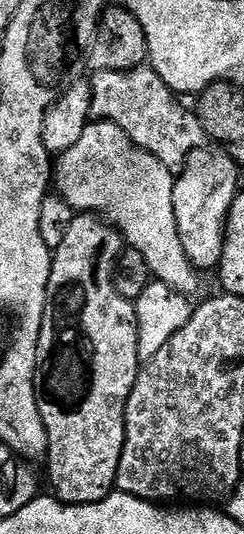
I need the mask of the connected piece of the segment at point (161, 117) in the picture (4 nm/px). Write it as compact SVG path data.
M146 63L138 69L93 73L91 84L93 86L92 116L103 121L114 121L133 140L134 145L158 157L169 169L176 170L184 166L186 159L196 149L206 148L207 138L196 112L192 108L184 109L177 102L180 101L178 94L169 89L167 83L163 83L163 79L154 71L152 65Z

